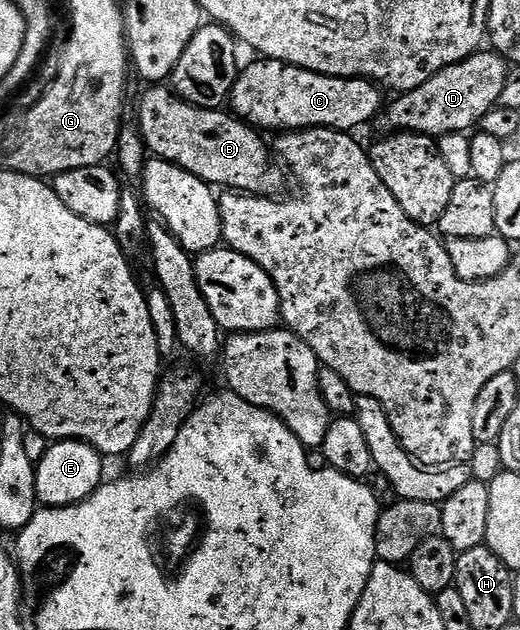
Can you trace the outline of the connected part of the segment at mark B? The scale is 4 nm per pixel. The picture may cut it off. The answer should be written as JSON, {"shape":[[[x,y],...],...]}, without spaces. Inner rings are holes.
{"shape":[[[155,84],[139,98],[137,125],[143,143],[154,157],[185,168],[185,172],[197,176],[212,188],[260,196],[280,193],[284,171],[271,163],[271,154],[259,139],[260,131],[226,109],[197,108],[184,102],[166,85]]]}

